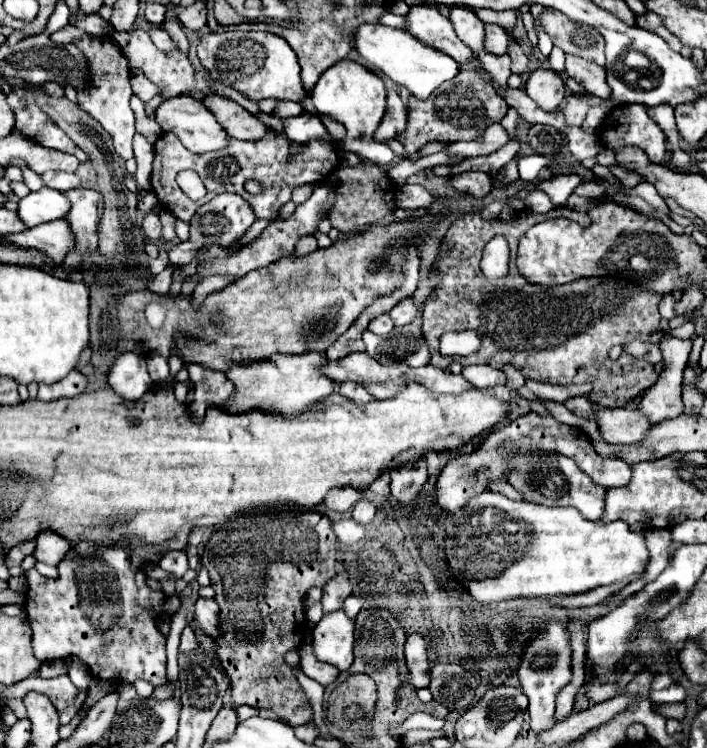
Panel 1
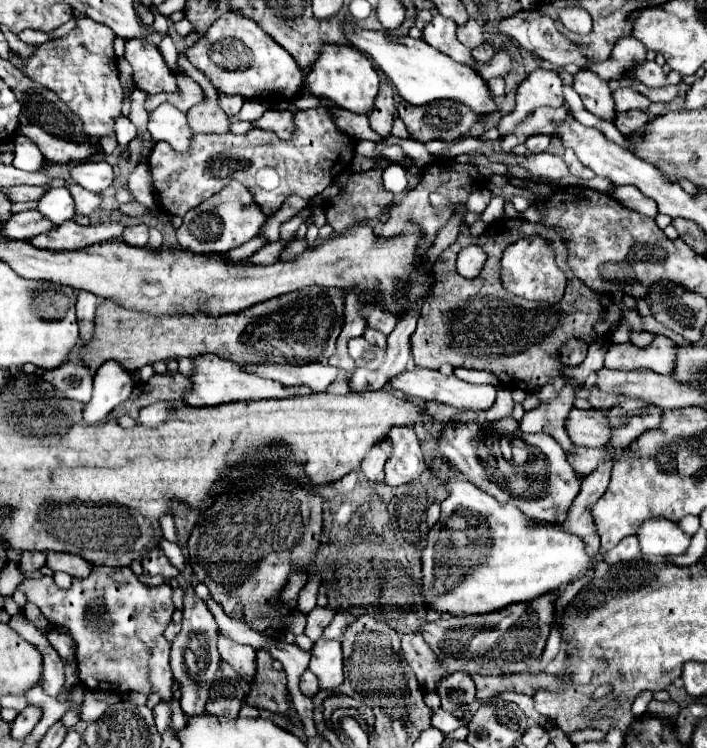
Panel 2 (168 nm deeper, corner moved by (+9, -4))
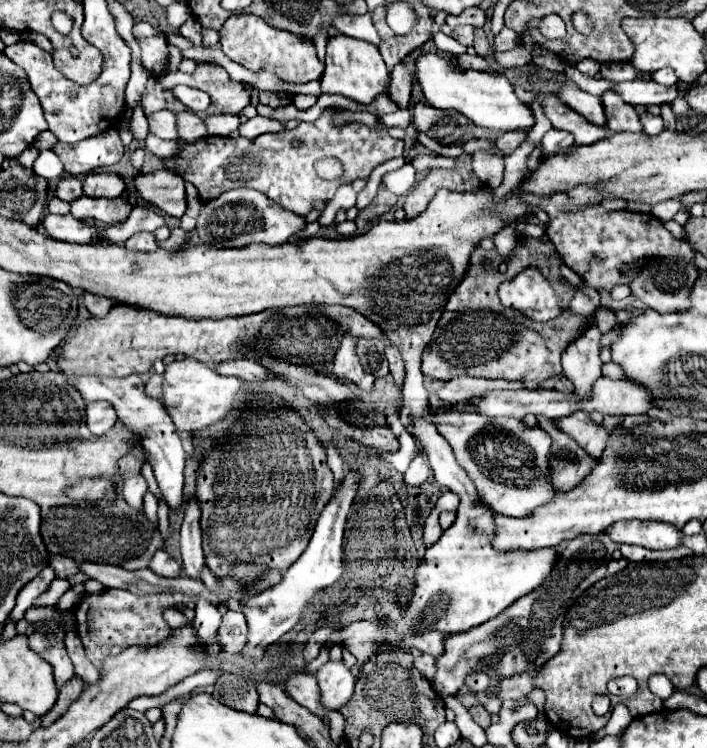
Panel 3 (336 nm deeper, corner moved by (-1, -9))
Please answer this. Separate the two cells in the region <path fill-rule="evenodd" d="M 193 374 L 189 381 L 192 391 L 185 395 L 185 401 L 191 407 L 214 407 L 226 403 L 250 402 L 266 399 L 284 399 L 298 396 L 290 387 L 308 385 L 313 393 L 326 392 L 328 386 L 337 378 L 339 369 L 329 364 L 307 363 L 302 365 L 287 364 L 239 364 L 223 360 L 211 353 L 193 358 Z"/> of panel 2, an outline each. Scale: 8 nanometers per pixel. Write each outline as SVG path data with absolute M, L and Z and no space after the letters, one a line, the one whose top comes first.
M205 353L193 358L193 374L189 381L192 391L185 395L185 401L191 407L214 407L226 403L250 402L266 399L284 399L298 396L295 389L284 386L279 381L266 379L245 370L245 364L223 360L211 353Z
M318 362L297 366L287 364L247 364L245 370L266 379L279 381L288 387L308 385L313 393L326 392L339 372L337 367Z

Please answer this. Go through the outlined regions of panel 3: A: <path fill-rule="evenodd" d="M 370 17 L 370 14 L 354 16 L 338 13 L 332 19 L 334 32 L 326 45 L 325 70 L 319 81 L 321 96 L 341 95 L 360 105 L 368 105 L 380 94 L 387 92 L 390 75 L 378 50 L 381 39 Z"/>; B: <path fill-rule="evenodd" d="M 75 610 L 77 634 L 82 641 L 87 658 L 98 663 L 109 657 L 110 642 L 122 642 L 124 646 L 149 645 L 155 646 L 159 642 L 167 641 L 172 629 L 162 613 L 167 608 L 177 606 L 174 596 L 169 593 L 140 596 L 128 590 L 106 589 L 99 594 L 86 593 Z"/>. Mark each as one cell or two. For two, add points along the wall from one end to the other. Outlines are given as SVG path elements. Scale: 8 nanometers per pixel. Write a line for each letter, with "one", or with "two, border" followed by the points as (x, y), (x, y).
A: two, border (334, 32), (344, 33), (357, 39), (364, 39), (378, 46)
B: one

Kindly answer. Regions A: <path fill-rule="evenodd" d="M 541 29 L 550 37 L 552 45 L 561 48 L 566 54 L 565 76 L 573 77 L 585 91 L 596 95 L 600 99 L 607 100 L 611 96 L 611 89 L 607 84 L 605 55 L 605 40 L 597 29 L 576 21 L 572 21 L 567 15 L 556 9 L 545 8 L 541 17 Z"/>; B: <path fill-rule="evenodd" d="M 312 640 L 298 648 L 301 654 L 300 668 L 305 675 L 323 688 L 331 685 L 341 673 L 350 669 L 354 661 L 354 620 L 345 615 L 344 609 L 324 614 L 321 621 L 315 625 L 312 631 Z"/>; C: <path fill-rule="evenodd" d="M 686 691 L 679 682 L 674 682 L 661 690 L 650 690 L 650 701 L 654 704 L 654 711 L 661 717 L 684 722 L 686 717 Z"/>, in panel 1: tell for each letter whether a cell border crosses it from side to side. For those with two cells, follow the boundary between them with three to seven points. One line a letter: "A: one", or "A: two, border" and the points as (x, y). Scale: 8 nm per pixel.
A: two, border (566, 54), (580, 56), (603, 66)
B: two, border (310, 642), (314, 655), (319, 660), (334, 666), (340, 673)
C: two, border (683, 702), (668, 703), (654, 704)

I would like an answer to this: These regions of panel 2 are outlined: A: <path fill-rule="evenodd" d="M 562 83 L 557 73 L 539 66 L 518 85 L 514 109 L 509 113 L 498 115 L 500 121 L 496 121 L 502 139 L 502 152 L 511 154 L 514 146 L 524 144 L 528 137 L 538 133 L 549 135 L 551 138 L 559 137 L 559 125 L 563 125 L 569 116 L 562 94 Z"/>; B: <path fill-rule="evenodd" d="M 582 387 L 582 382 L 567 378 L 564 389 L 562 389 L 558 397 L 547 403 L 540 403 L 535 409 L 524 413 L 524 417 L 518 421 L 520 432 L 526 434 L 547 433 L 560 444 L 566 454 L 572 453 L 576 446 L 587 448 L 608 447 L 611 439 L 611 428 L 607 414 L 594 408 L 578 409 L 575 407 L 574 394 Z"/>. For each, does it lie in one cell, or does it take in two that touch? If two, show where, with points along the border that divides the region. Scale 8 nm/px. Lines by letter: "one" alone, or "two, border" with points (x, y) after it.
A: two, border (564, 105), (556, 107), (542, 105), (534, 109), (501, 138)
B: two, border (574, 406), (567, 414), (564, 428), (569, 438), (576, 445)

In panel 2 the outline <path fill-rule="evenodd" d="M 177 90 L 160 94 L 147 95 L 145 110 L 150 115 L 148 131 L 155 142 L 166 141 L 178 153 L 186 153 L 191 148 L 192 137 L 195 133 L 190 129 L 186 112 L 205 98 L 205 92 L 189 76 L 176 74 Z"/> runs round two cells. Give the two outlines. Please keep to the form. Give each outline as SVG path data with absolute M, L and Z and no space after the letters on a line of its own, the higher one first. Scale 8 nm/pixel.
M176 74L177 90L173 92L163 92L160 94L147 95L145 110L148 114L155 107L159 107L162 103L170 103L176 109L183 112L188 112L194 105L200 103L205 98L205 92L189 76Z
M162 103L149 114L148 131L155 142L166 141L178 153L191 148L195 133L190 129L186 112L176 109L170 103Z

